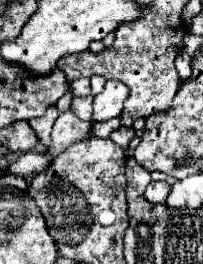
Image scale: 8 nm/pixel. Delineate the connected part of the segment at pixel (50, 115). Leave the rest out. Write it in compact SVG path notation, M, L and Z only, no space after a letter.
M52 105L52 107L42 115L42 117L36 117L36 119L28 121L28 123L32 125L32 129L36 131L36 135L38 135L40 143L42 143L44 147L48 147L50 131L52 131L52 125L54 125L56 117L58 117L58 109L56 109L56 105Z

